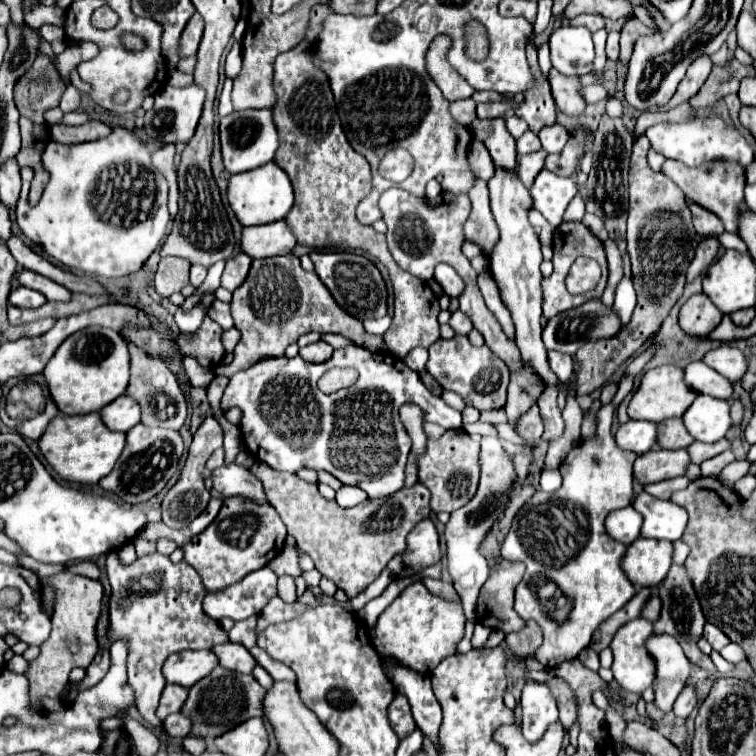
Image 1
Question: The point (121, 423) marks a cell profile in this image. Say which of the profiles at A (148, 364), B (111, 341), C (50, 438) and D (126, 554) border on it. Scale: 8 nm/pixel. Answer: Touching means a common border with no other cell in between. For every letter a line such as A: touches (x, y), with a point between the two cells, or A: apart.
A: touches (137, 403)
B: touches (112, 401)
C: touches (107, 426)
D: apart

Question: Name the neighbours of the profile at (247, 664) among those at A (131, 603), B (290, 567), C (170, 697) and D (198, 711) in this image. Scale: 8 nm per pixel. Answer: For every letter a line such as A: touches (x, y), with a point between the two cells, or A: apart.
A: touches (219, 643)
B: apart
C: apart
D: touches (233, 670)

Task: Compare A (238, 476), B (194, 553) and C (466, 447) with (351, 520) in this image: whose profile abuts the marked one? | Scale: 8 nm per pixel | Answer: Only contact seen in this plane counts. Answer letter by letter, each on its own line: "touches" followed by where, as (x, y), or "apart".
A: touches (261, 483)
B: touches (279, 516)
C: touches (429, 493)

